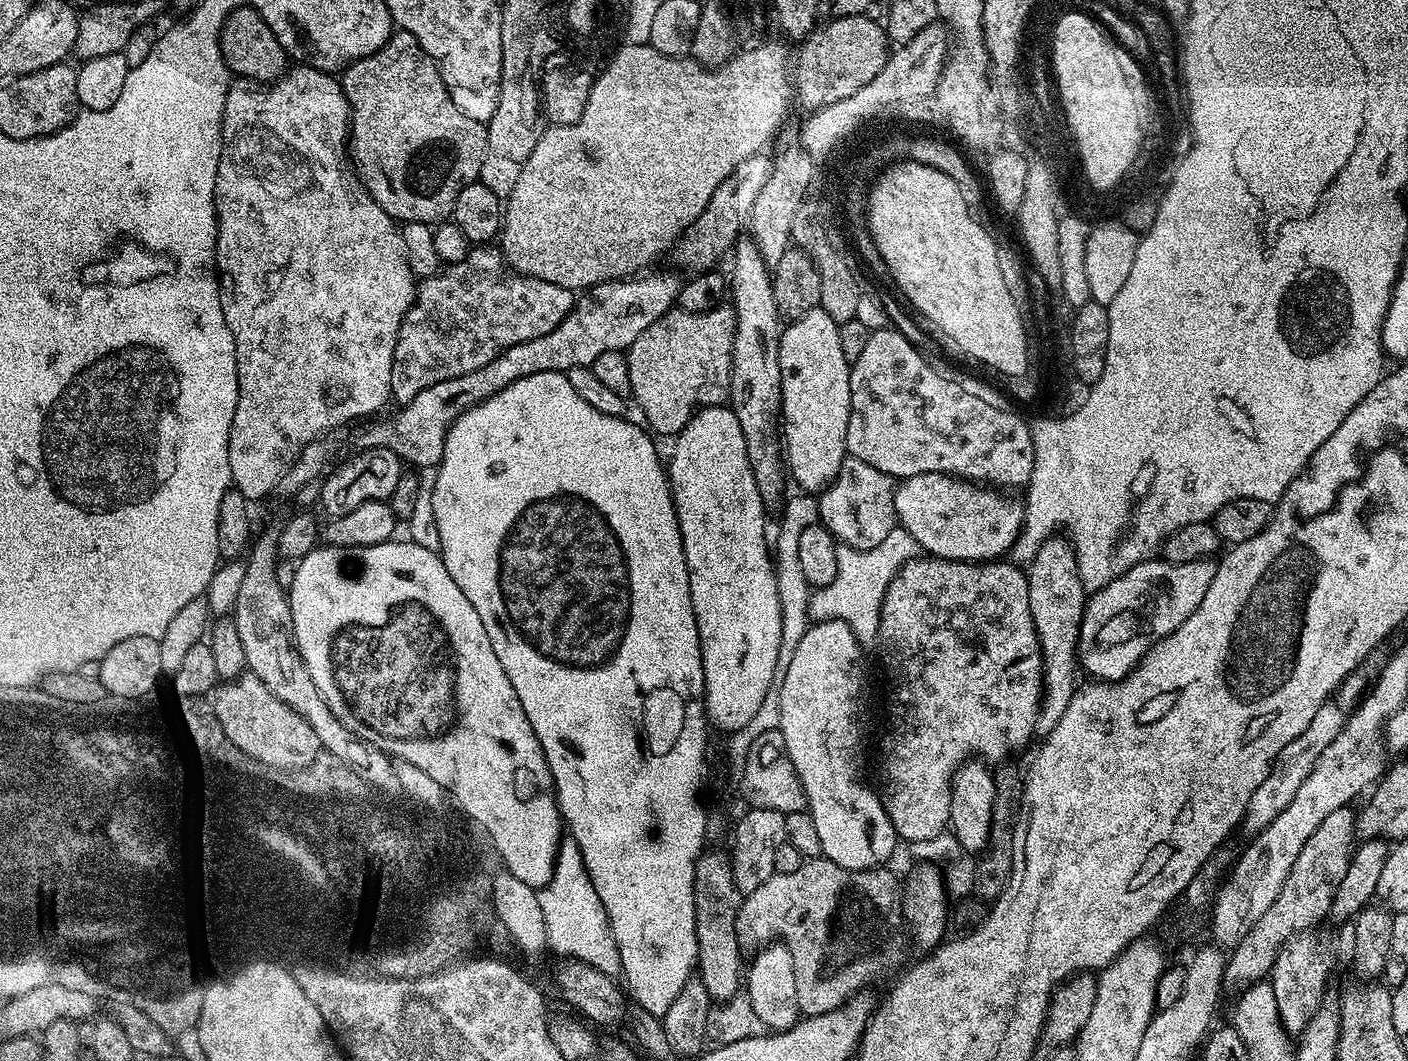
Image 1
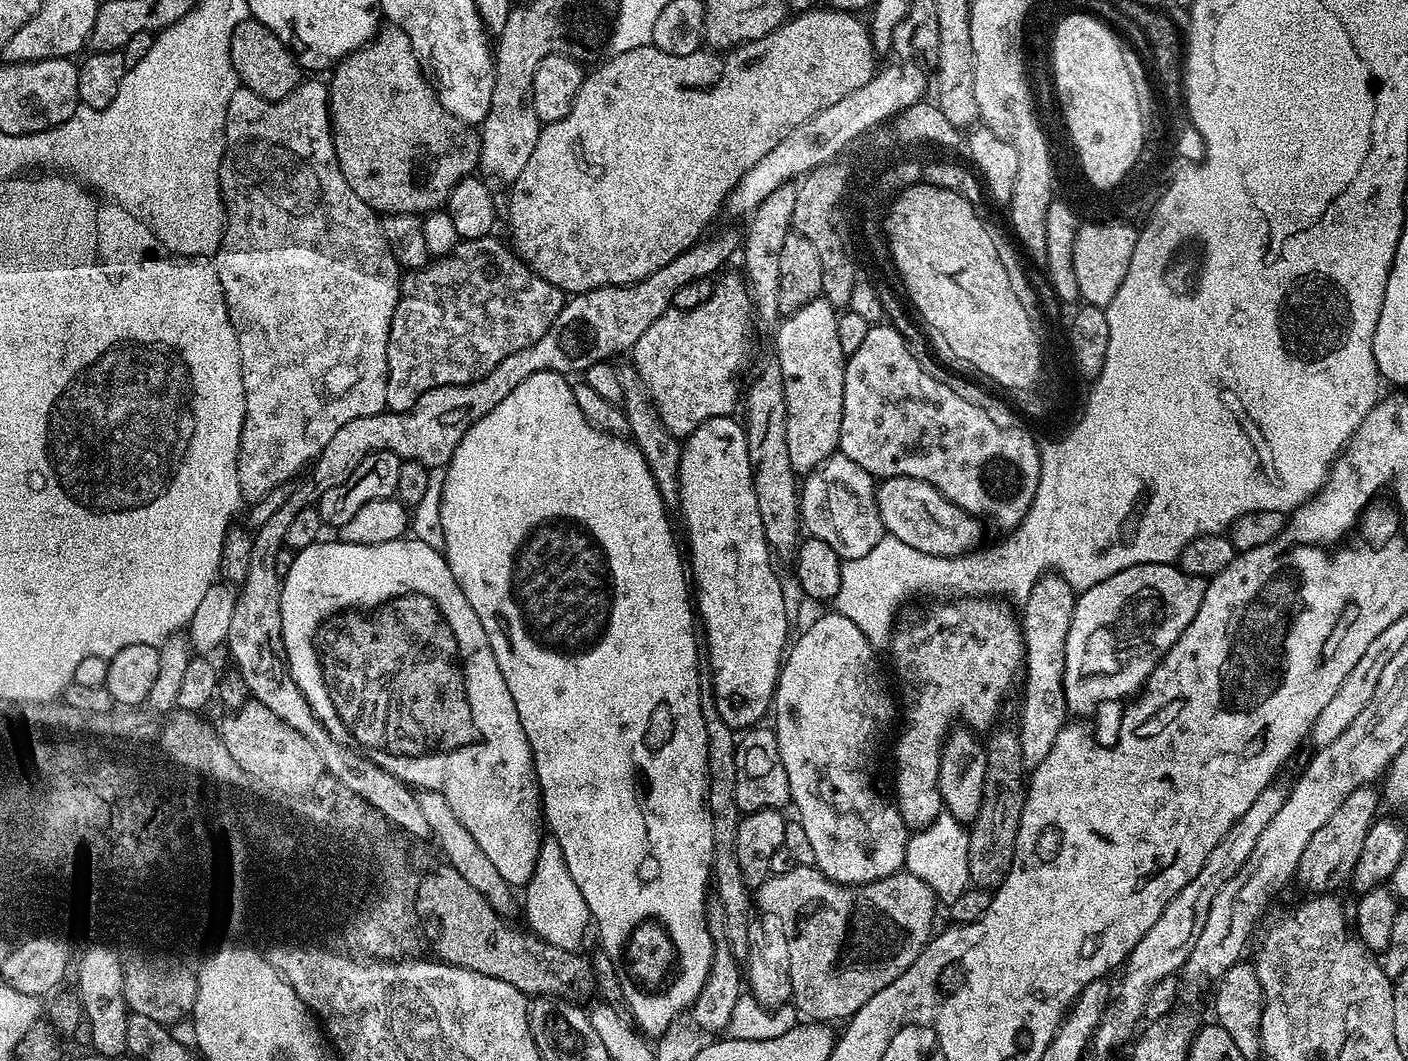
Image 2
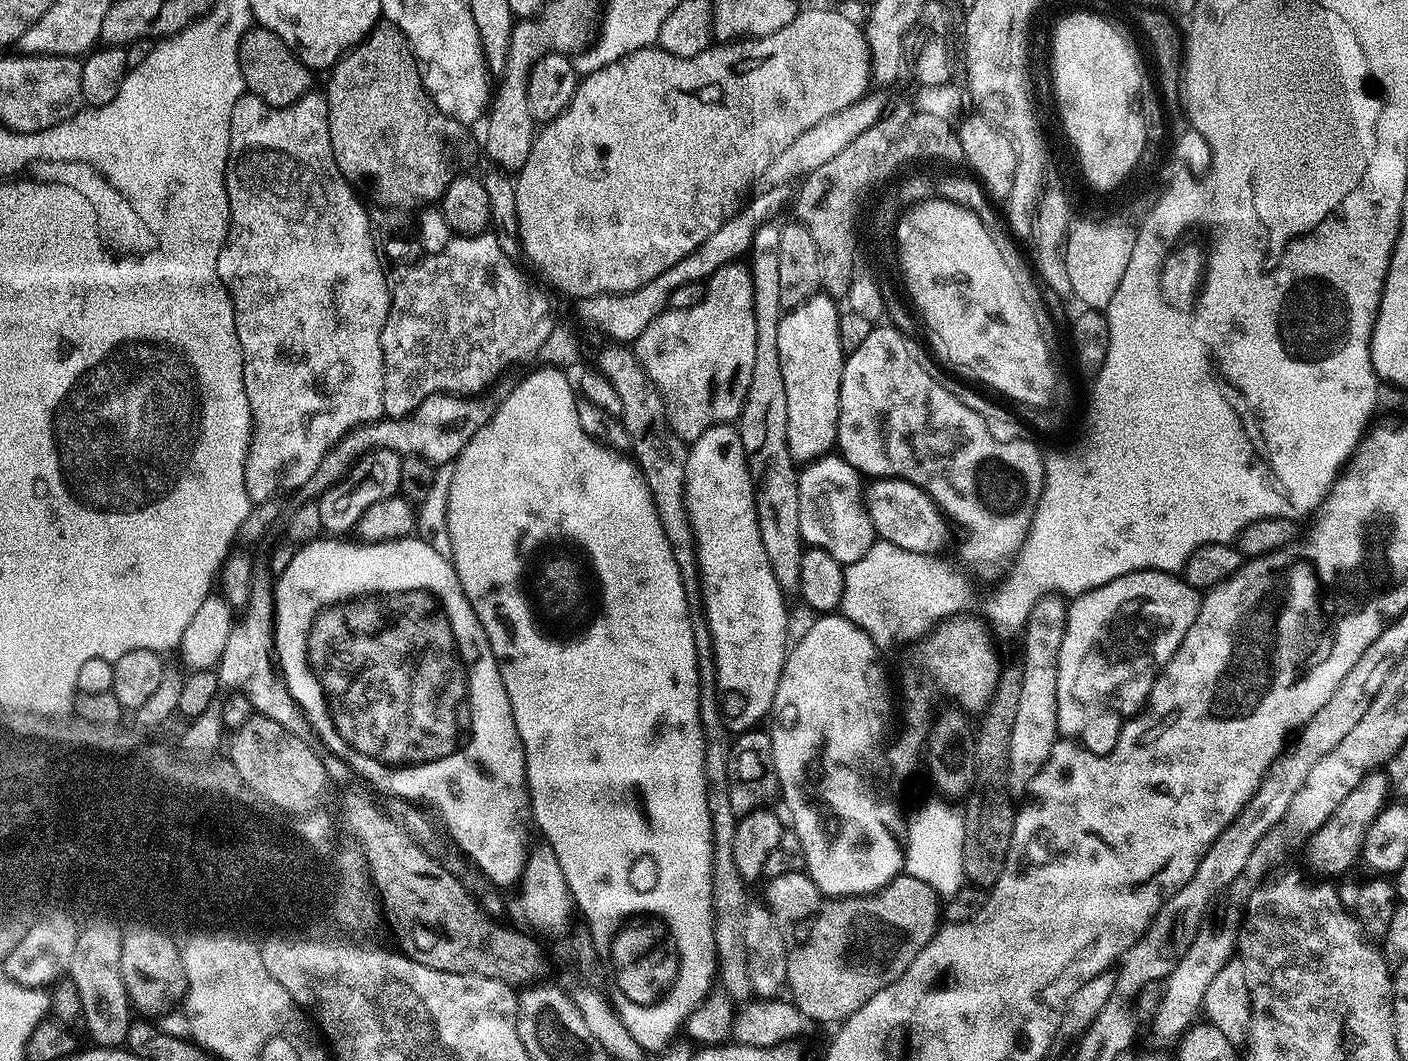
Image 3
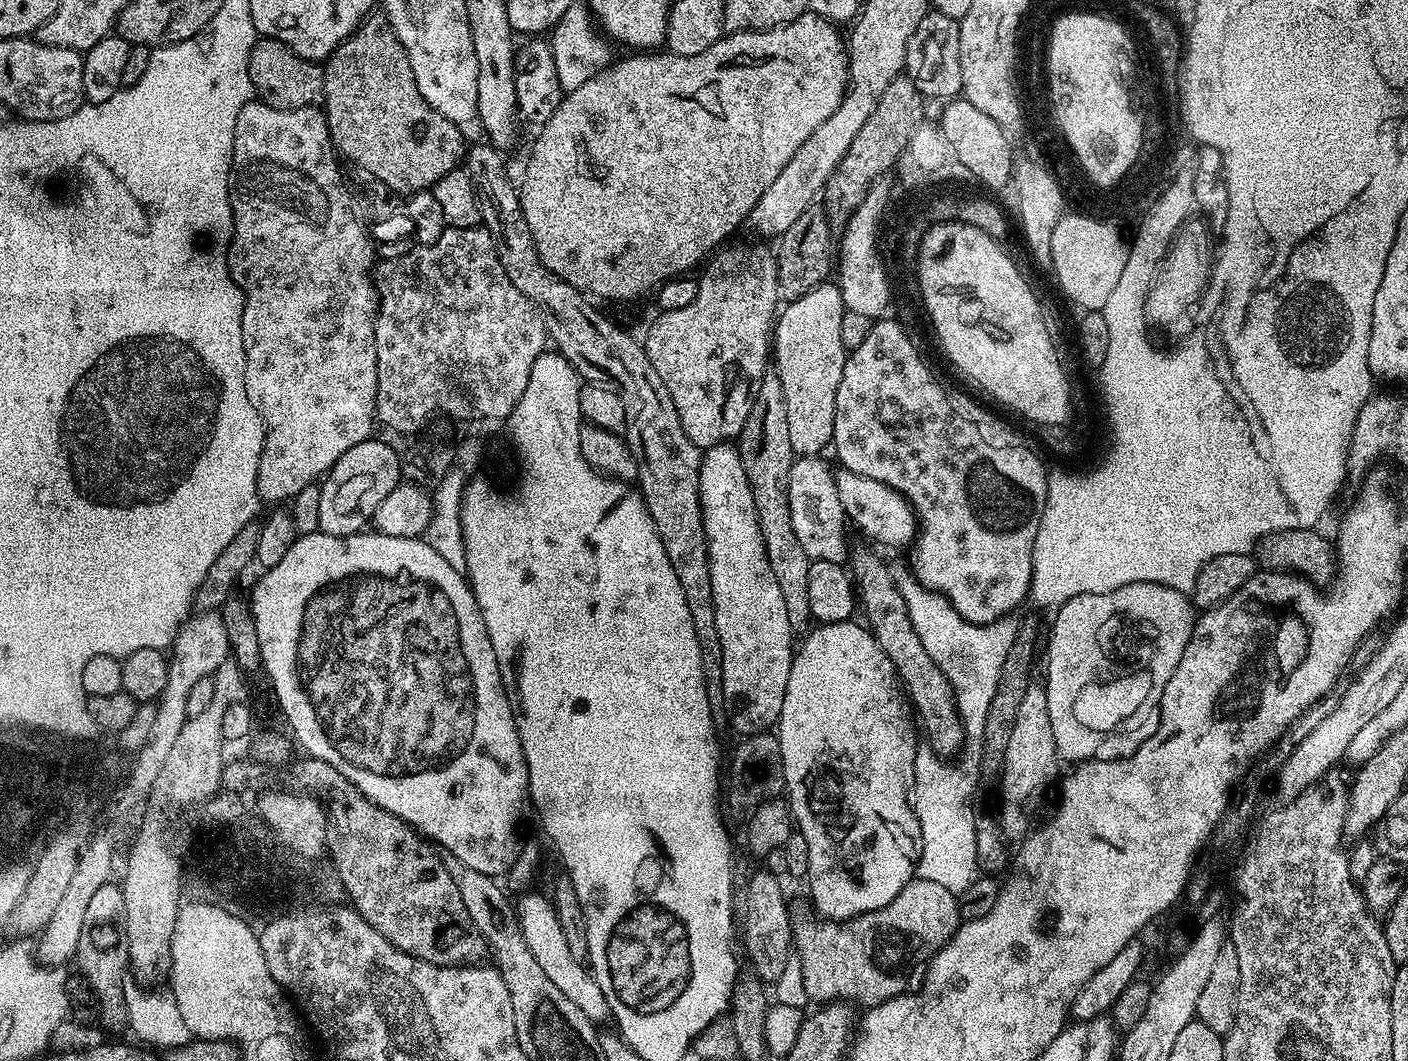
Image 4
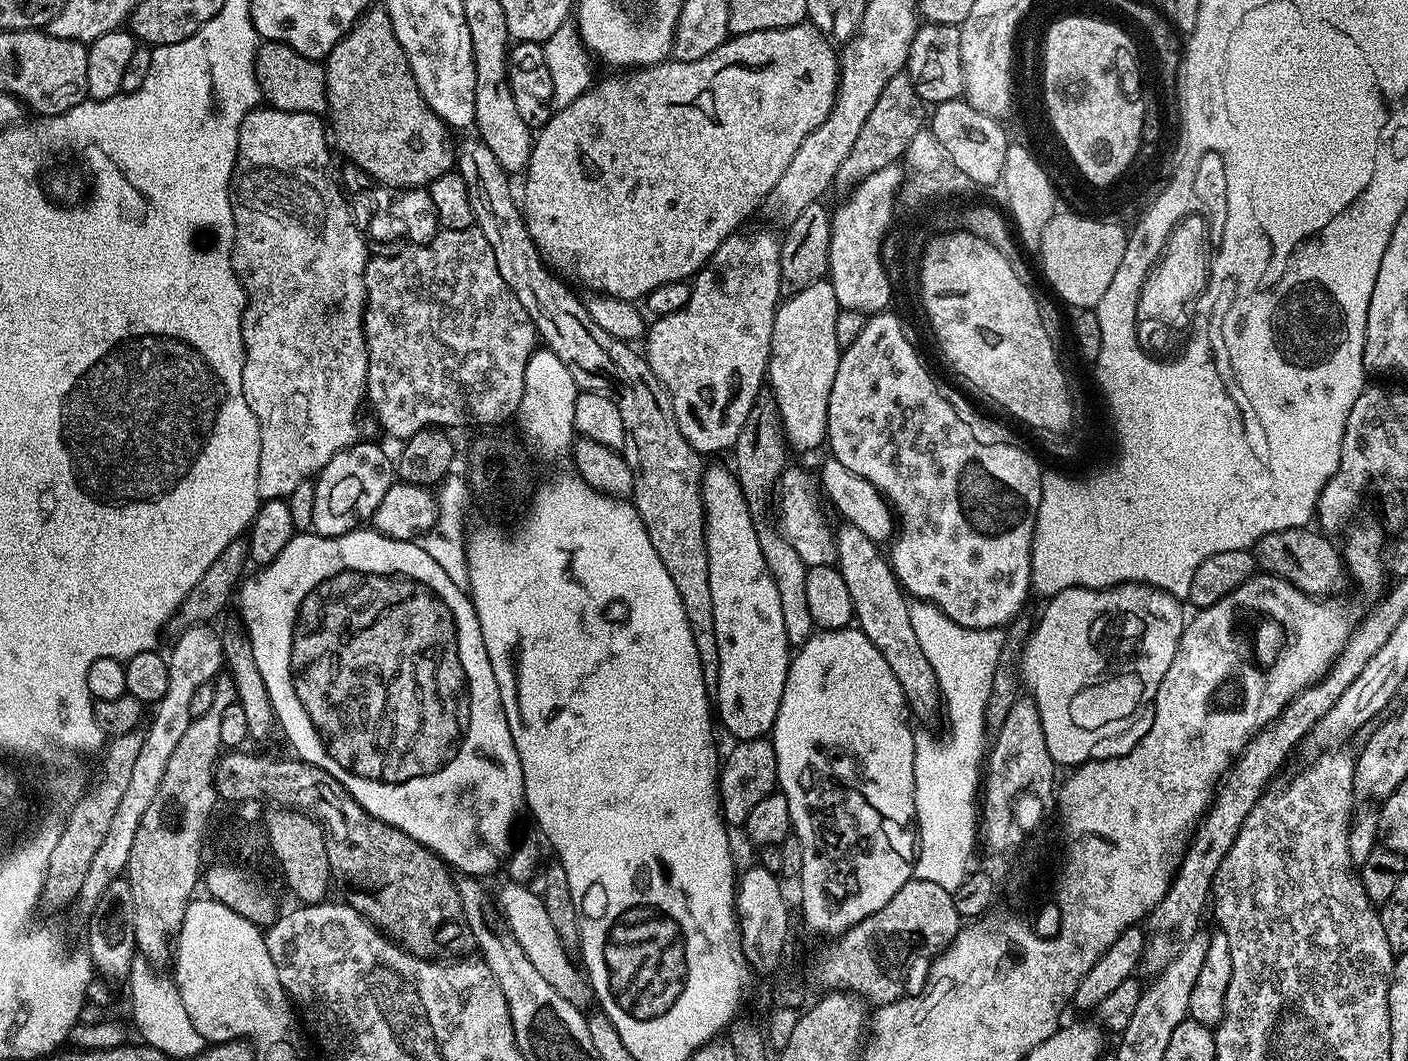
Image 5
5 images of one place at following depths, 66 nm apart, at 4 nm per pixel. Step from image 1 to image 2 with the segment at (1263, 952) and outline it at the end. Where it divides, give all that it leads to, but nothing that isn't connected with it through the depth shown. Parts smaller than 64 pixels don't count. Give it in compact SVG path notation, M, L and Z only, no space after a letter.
M1365 786L1354 790L1330 819L1314 833L1314 838L1306 842L1306 850L1302 850L1302 858L1296 867L1295 879L1312 894L1324 894L1329 891L1328 883L1336 884L1354 870L1358 862L1358 854L1362 854L1362 842L1366 842L1366 834L1377 819L1376 807L1381 807L1382 796L1375 787Z

